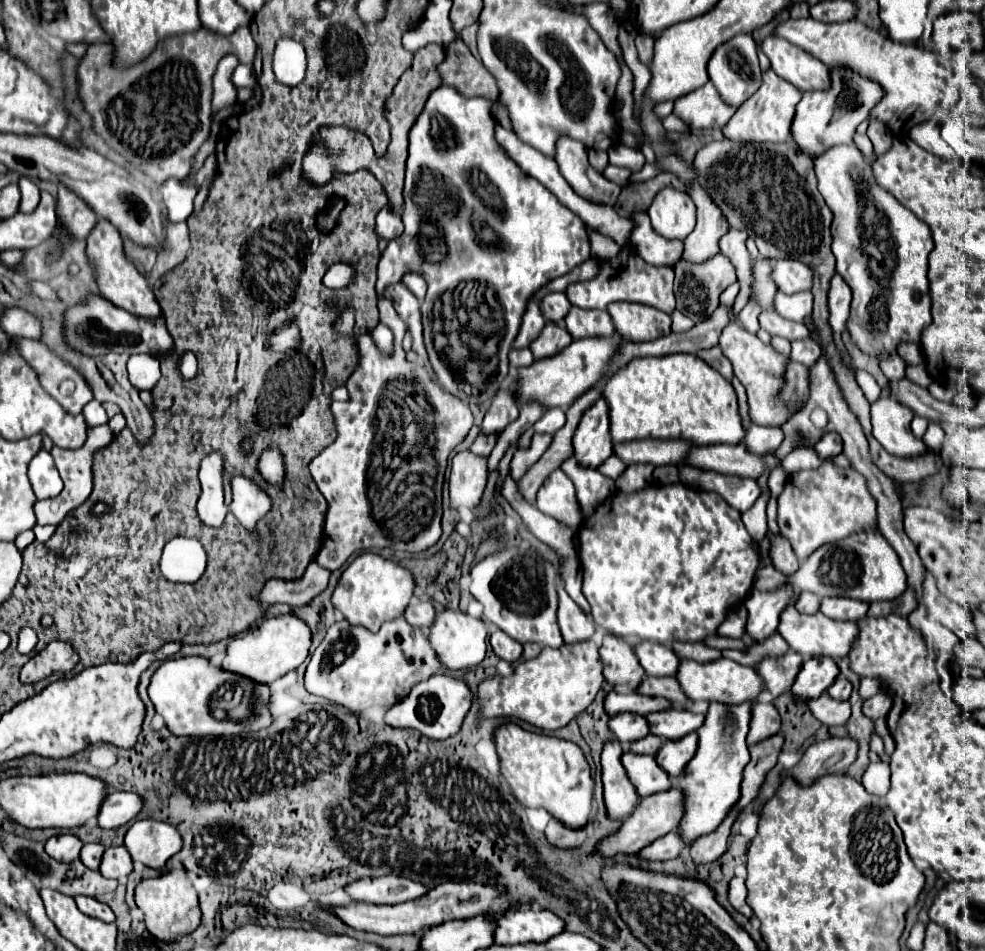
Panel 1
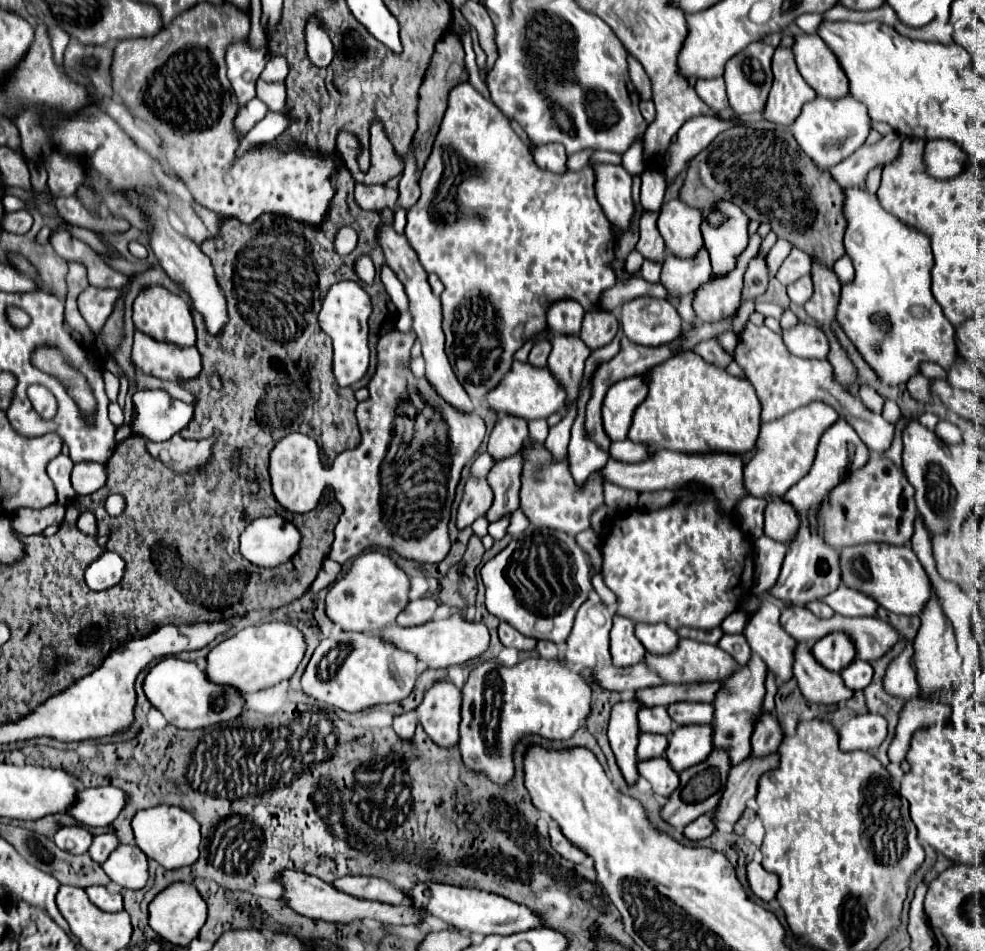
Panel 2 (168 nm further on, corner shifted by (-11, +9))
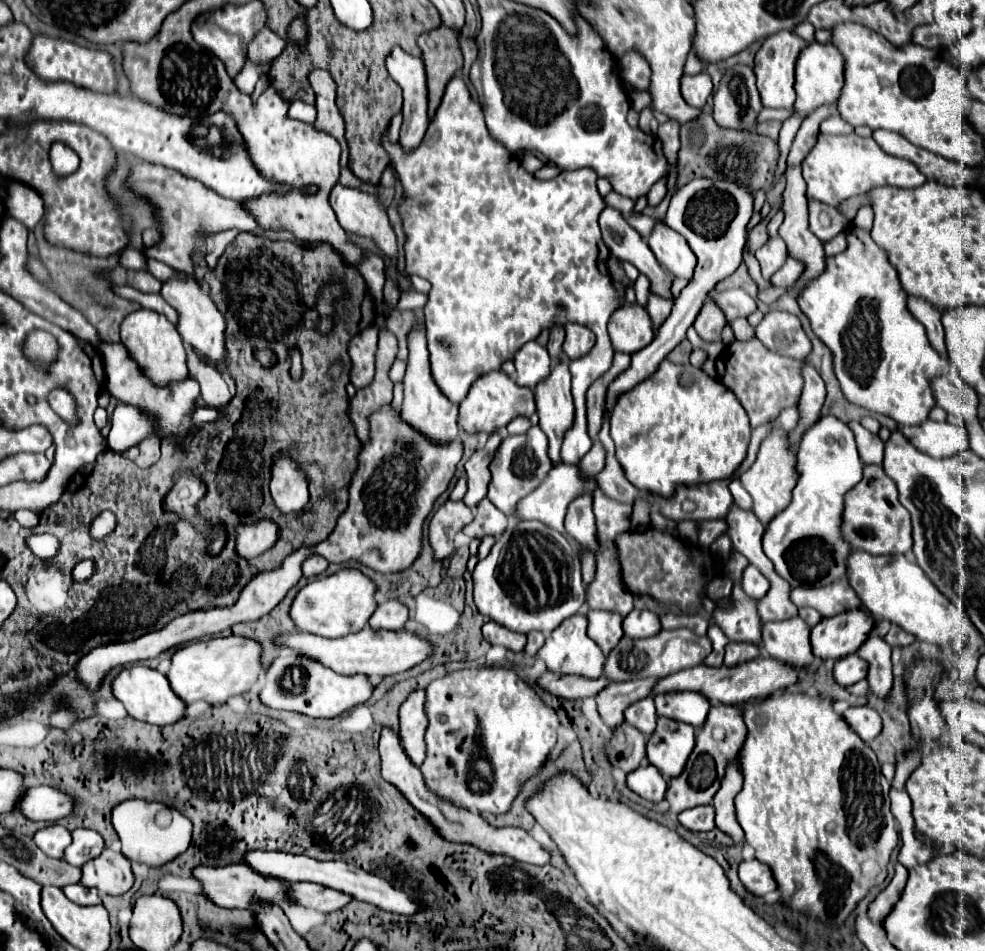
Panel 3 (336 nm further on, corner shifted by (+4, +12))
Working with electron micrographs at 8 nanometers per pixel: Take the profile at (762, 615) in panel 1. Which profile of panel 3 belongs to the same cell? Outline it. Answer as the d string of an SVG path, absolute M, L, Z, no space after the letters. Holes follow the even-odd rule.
M832 415L822 417L818 423L814 423L802 437L798 453L796 453L796 473L798 481L792 489L792 501L790 505L772 519L772 523L766 525L764 531L764 553L774 563L776 573L790 583L790 587L824 587L834 583L836 579L844 577L844 561L850 553L850 545L840 537L840 511L844 507L844 493L856 485L862 477L862 461L856 451L854 435L848 429L848 425Z

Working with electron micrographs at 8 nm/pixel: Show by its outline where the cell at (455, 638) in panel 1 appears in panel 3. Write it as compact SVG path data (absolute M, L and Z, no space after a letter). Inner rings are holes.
M366 625L358 633L350 633L346 637L320 637L320 635L310 635L310 633L286 633L278 637L278 643L304 653L308 657L316 657L318 661L324 661L330 669L336 669L338 673L368 673L372 677L386 677L386 675L398 675L414 665L422 663L430 655L434 655L436 645L418 633L410 631L388 631L388 629L370 629Z

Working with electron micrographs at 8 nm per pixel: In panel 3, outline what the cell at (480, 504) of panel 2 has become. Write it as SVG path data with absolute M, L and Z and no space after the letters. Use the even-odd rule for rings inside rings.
M448 499L430 521L430 545L436 553L436 559L448 559L454 551L454 535L462 531L474 519L472 509L464 501Z

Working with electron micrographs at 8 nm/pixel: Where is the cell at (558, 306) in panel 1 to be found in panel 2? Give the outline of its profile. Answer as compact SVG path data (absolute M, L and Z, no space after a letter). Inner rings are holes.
M561 300L555 302L547 312L547 324L553 332L563 336L575 336L581 330L585 310L575 300Z

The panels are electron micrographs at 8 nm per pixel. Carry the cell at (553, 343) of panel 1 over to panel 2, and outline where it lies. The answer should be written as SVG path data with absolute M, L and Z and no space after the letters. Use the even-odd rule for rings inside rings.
M553 336L553 340L551 340L551 344L553 344L553 350L551 350L551 354L549 354L549 370L551 370L551 374L555 376L555 380L559 382L559 386L565 390L565 394L567 394L567 398L565 398L565 408L563 408L563 414L565 414L565 410L577 400L577 396L579 396L579 388L581 388L581 380L583 380L583 370L585 370L585 360L589 358L589 354L591 354L591 350L583 344L583 340L581 338L577 338L577 336Z

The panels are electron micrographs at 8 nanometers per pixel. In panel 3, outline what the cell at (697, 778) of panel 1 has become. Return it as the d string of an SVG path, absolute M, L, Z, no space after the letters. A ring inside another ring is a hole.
M728 643L726 645L726 659L724 665L726 667L734 667L746 661L752 661L760 655L760 647L752 645L752 643Z

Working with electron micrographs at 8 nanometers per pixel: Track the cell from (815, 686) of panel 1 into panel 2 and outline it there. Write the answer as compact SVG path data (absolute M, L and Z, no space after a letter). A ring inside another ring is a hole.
M833 632L831 636L823 636L823 640L817 640L817 644L813 646L813 656L827 670L841 672L855 658L855 648L851 648L851 640L847 640L843 632Z

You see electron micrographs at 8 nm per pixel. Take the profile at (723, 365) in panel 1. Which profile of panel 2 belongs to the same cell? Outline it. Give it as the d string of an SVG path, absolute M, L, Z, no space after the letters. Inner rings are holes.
M703 340L703 344L697 344L693 348L693 352L699 354L705 362L709 362L713 366L719 366L719 368L725 368L733 360L715 340Z

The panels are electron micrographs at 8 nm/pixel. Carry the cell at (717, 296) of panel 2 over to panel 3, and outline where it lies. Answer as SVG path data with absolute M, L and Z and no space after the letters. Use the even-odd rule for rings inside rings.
M708 299L694 321L696 333L706 341L720 341L720 331L724 325L726 325L724 311L714 301Z

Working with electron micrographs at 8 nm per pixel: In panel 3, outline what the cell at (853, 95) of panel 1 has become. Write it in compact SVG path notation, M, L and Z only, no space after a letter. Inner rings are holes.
M808 199L808 211L810 211L810 231L816 233L822 241L836 237L848 225L848 219L826 203Z

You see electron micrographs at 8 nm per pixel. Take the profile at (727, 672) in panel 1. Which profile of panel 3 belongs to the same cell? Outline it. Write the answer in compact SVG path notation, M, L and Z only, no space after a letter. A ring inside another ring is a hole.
M662 629L656 637L648 639L628 639L622 637L620 645L612 649L612 653L606 657L606 675L610 681L632 681L632 679L646 679L646 677L668 677L672 673L678 673L688 667L702 665L704 659L710 655L712 643L708 637L696 637L688 629L674 629L666 631Z

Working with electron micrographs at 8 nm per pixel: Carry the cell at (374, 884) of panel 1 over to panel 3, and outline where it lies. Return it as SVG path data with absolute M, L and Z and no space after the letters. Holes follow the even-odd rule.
M292 883L290 897L296 905L310 907L316 911L336 911L352 901L348 893L340 893L336 889L318 885L318 883Z

